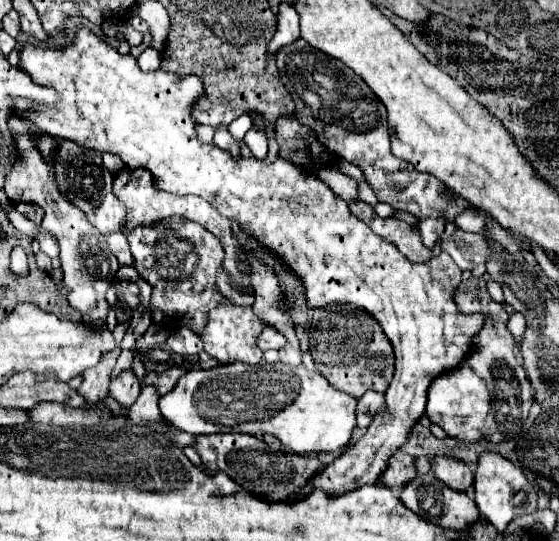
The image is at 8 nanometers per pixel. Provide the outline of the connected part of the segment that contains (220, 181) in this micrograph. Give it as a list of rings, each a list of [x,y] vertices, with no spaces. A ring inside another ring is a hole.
[[[86,27],[76,29],[74,41],[60,49],[24,43],[18,65],[20,69],[28,71],[34,83],[54,87],[60,95],[58,103],[18,103],[22,111],[26,111],[26,107],[34,107],[34,111],[26,115],[34,127],[46,131],[48,135],[72,139],[98,153],[114,153],[130,169],[148,169],[154,177],[154,187],[160,191],[174,195],[194,193],[204,197],[218,209],[220,215],[240,223],[246,233],[260,239],[264,247],[276,251],[288,265],[292,265],[292,269],[306,283],[308,307],[354,303],[380,321],[396,353],[396,373],[388,391],[384,393],[386,411],[380,411],[370,423],[368,431],[352,447],[346,447],[330,465],[326,465],[308,487],[296,493],[296,497],[300,499],[308,495],[314,487],[320,487],[330,495],[340,495],[362,485],[376,483],[388,465],[388,457],[398,451],[398,447],[406,441],[412,423],[424,413],[430,381],[438,373],[456,367],[466,357],[472,347],[472,337],[480,331],[486,319],[486,315],[464,315],[456,309],[452,293],[462,281],[462,269],[452,261],[452,257],[448,253],[440,253],[428,263],[412,263],[392,243],[374,235],[366,223],[356,219],[350,213],[348,203],[334,195],[332,189],[316,175],[310,175],[284,159],[278,159],[274,165],[266,165],[258,159],[232,159],[220,147],[200,143],[196,139],[194,121],[190,115],[192,103],[204,91],[202,81],[196,75],[166,73],[162,69],[144,73],[138,67],[136,57],[130,53],[120,55],[118,49],[102,41]]]

